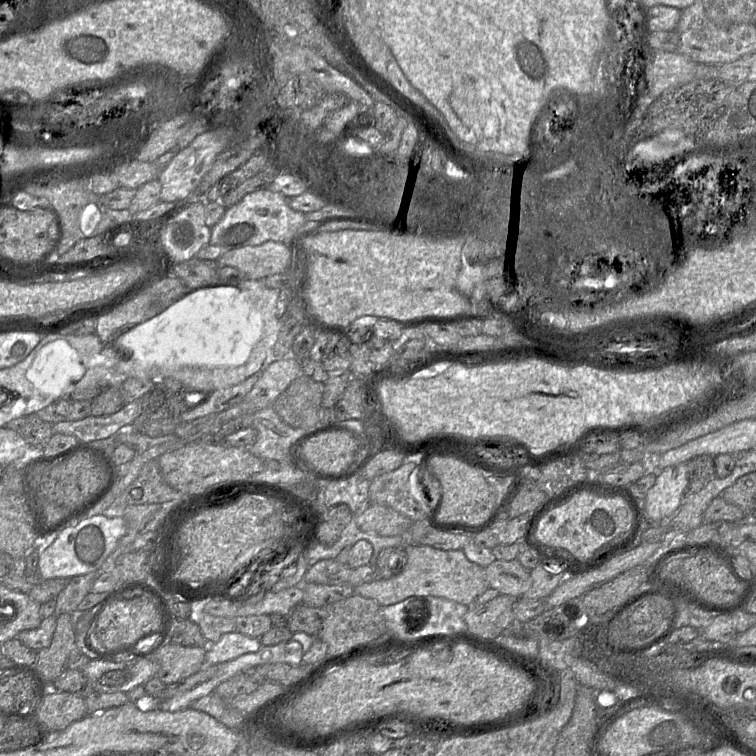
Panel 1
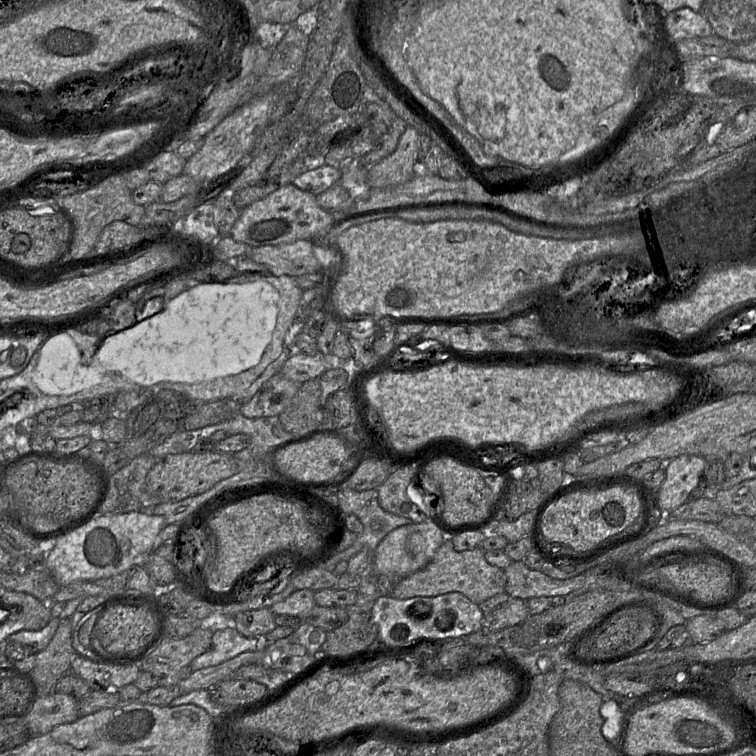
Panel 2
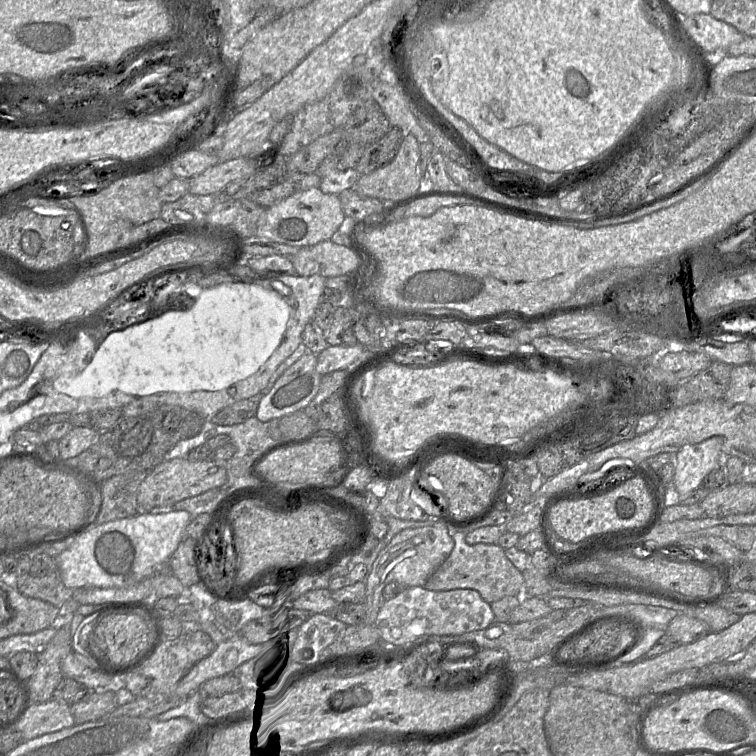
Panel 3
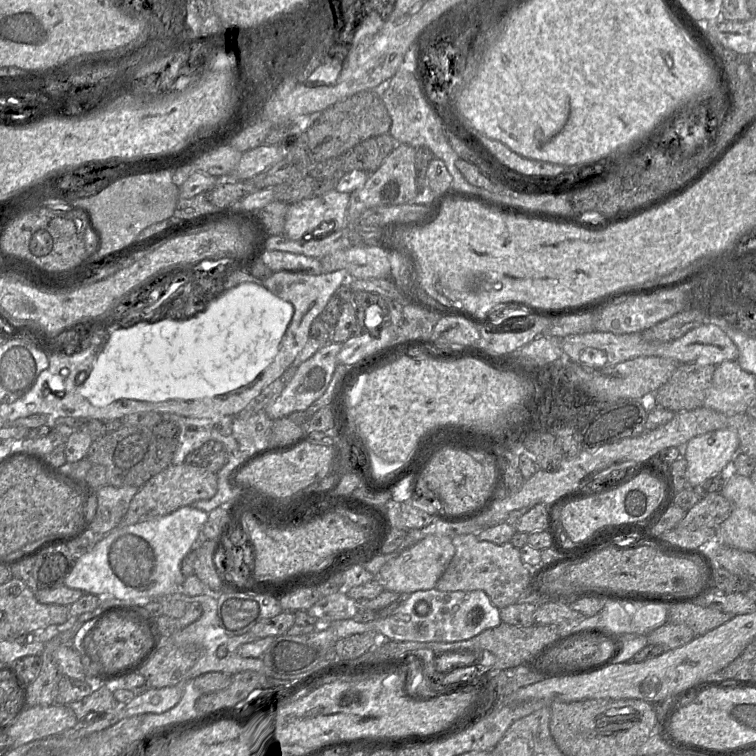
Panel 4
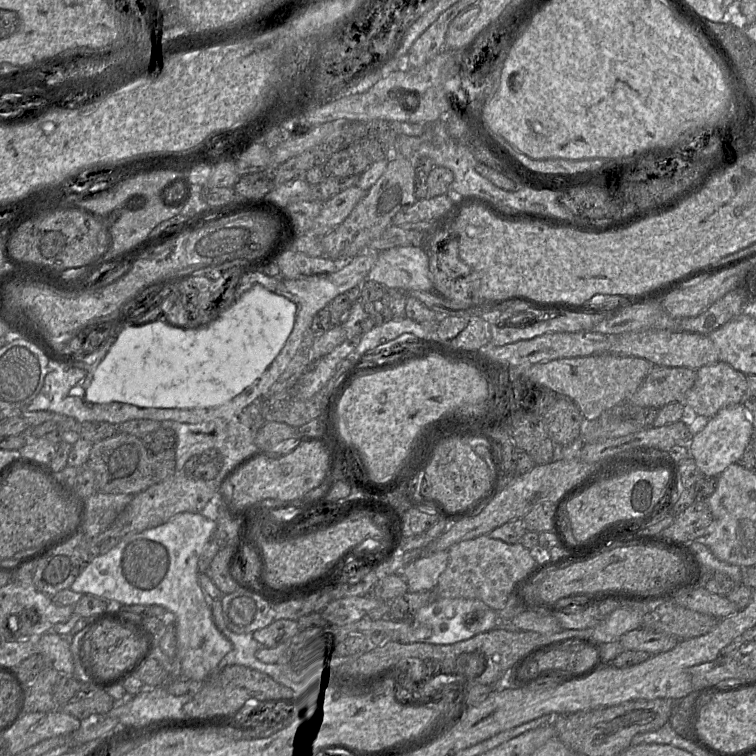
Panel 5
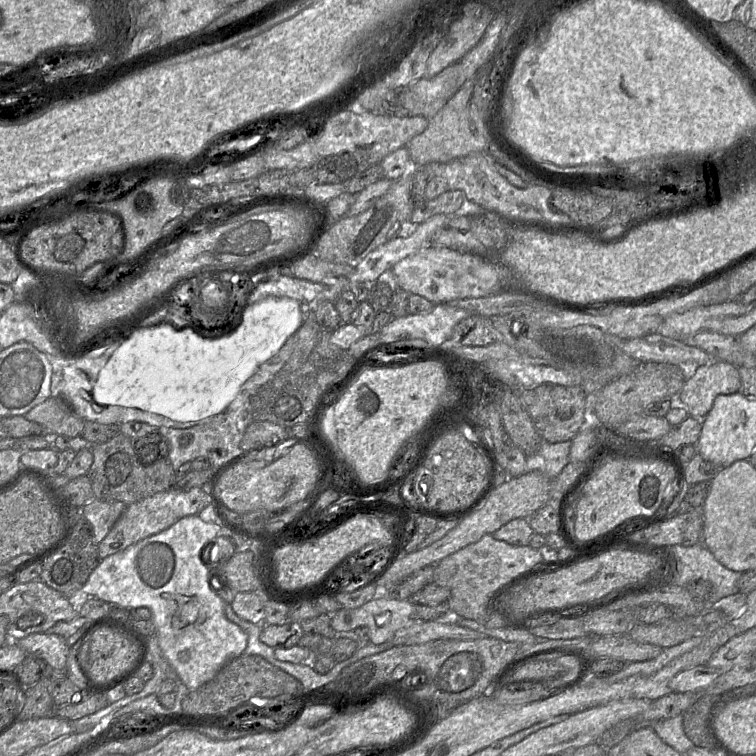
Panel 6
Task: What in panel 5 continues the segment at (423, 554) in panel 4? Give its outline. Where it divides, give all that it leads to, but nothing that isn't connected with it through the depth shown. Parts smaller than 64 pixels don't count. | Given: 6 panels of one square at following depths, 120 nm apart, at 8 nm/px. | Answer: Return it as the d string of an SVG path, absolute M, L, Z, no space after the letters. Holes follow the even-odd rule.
M448 550L434 552L408 563L401 571L409 592L434 591L440 575L446 569Z

